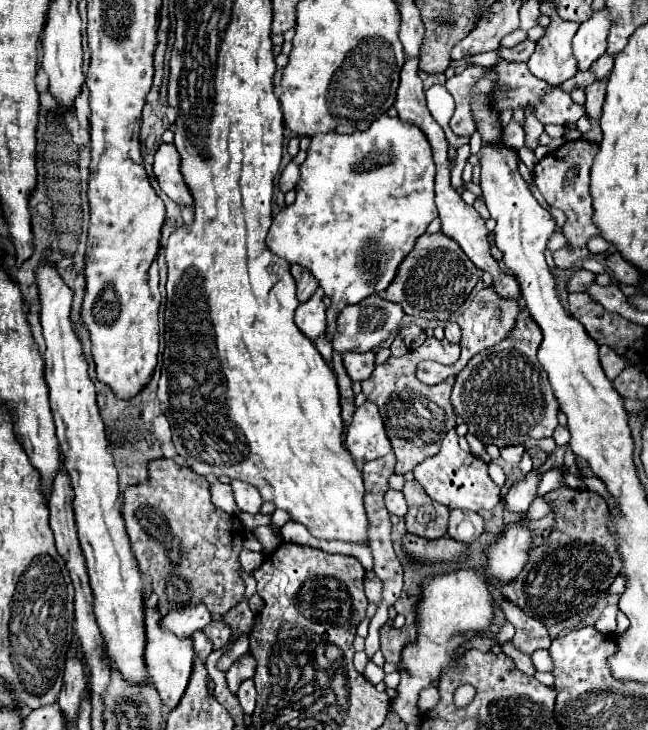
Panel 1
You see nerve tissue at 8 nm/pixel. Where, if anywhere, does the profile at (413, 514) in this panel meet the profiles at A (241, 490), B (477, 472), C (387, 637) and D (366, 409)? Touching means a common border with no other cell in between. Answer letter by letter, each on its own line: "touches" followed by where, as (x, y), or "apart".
A: apart
B: touches (429, 496)
C: apart
D: apart

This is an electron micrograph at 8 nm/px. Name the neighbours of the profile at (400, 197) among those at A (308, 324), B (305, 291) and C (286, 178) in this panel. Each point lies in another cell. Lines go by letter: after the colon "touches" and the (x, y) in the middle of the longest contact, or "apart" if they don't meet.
A: touches (325, 319)
B: touches (306, 270)
C: touches (298, 177)

